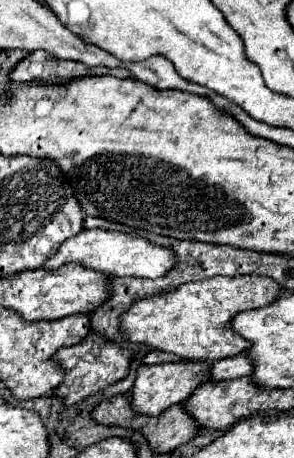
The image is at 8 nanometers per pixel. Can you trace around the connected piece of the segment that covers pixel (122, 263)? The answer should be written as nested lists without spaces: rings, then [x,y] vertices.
[[[101,228],[83,230],[81,234],[65,240],[61,244],[61,248],[57,250],[57,254],[51,256],[43,268],[55,270],[55,268],[65,266],[65,264],[69,264],[73,260],[87,266],[87,268],[103,272],[103,274],[107,274],[111,278],[117,278],[117,276],[159,278],[159,276],[165,276],[169,270],[173,270],[173,266],[177,264],[177,256],[175,256],[175,252],[171,248],[153,244],[147,238],[139,236],[139,234],[111,232],[111,230],[101,230]]]

